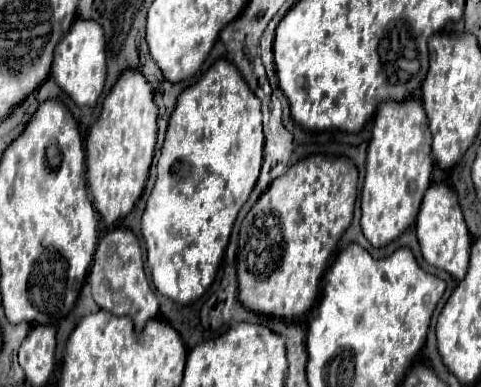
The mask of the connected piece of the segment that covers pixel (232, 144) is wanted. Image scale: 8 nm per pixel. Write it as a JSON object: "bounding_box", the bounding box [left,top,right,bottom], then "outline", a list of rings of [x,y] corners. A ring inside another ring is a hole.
{"bounding_box":[141,58,261,304],"outline":[[[219,58],[197,84],[183,90],[177,98],[157,162],[157,182],[151,196],[147,198],[147,206],[141,218],[141,234],[147,253],[146,272],[151,276],[157,292],[173,298],[179,304],[195,302],[205,294],[217,274],[233,222],[257,182],[261,162],[261,102],[249,90],[239,70],[225,58]]]}

